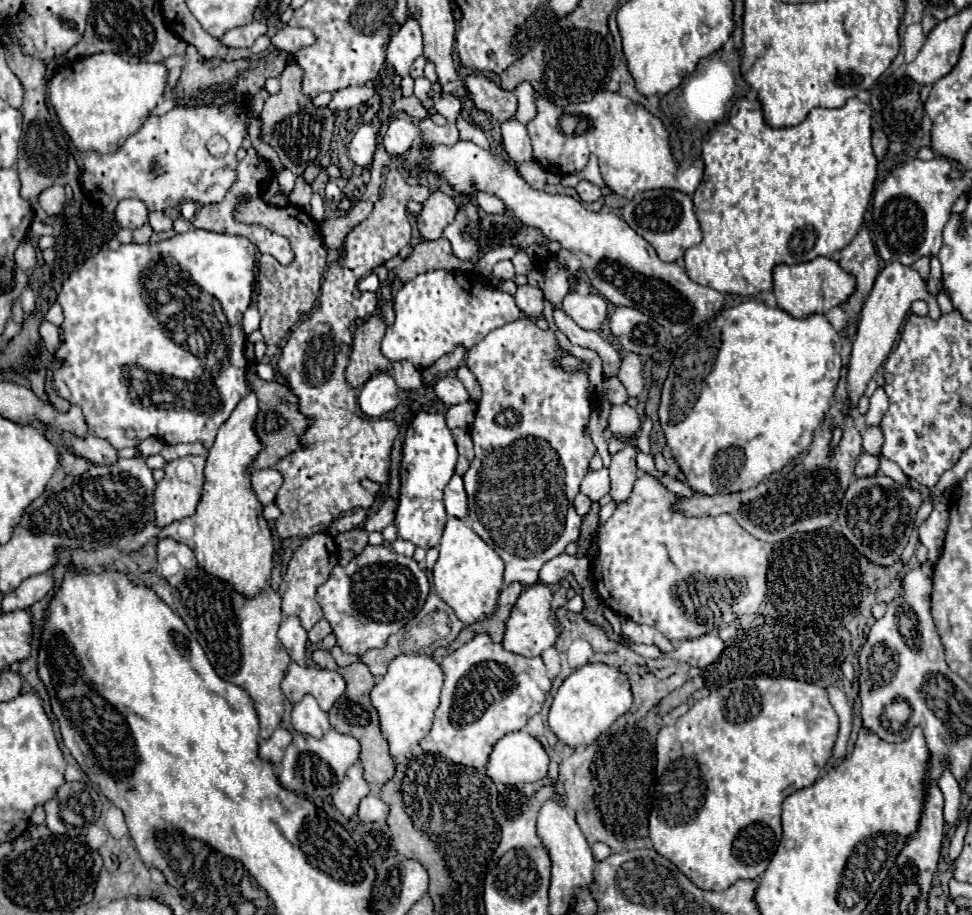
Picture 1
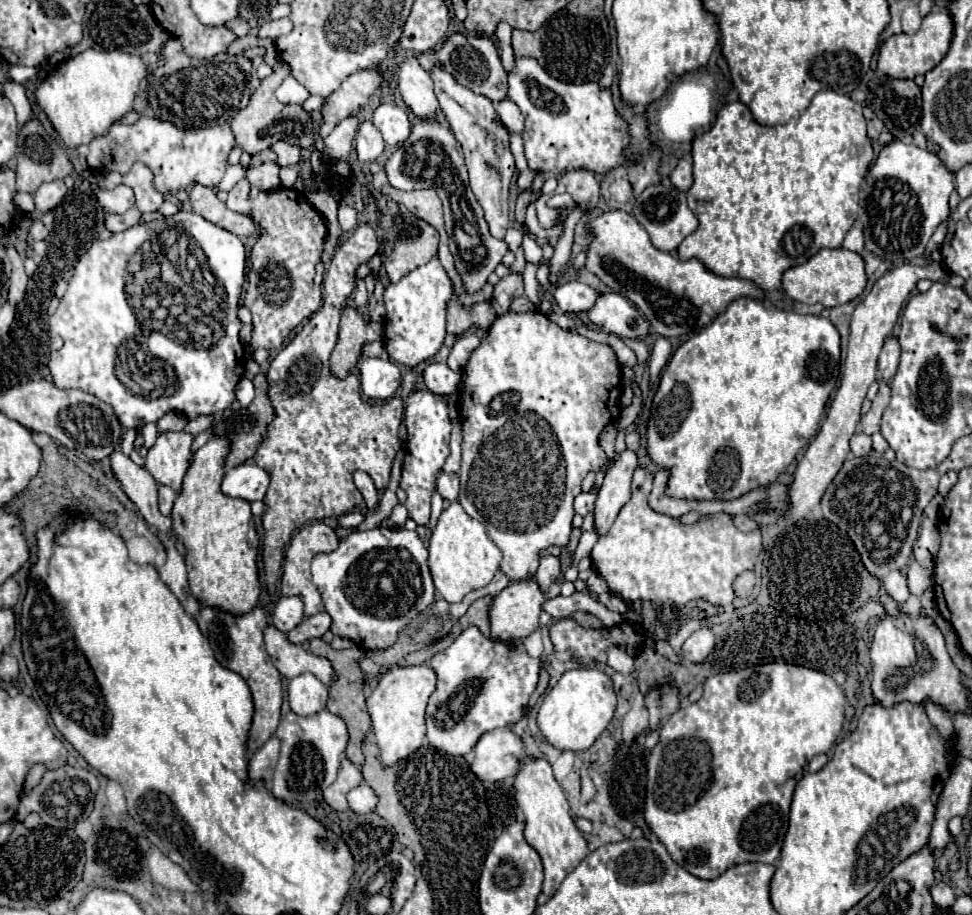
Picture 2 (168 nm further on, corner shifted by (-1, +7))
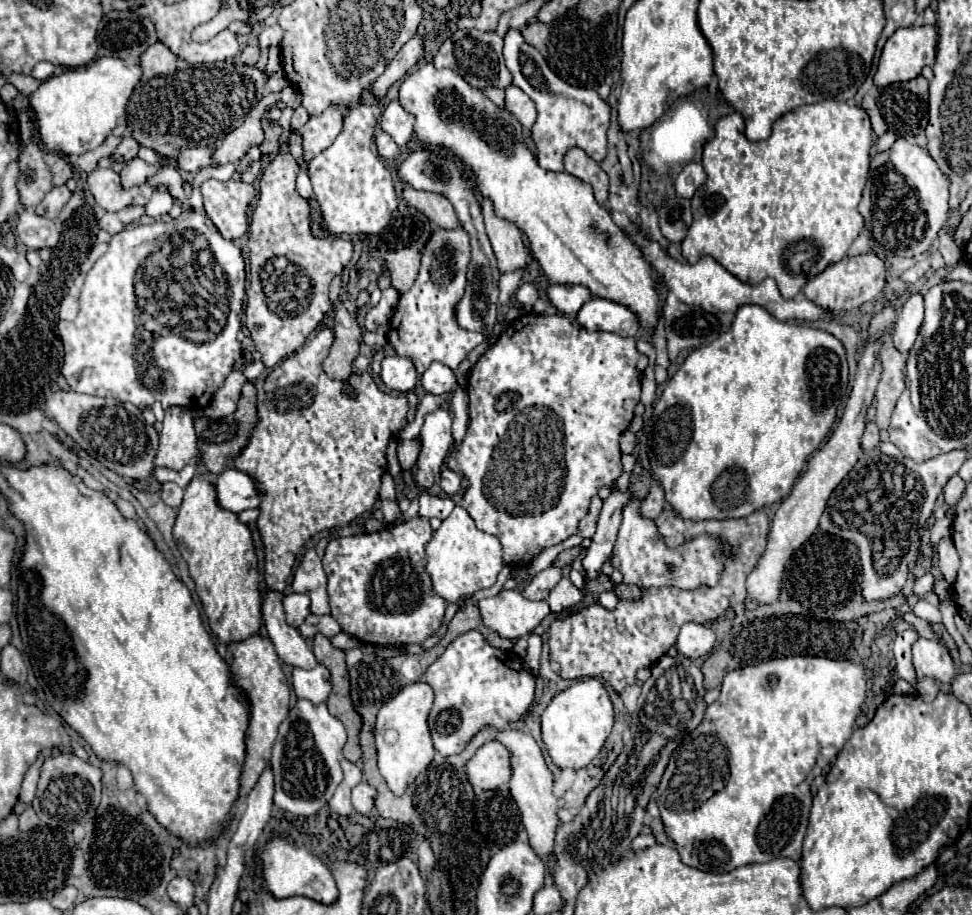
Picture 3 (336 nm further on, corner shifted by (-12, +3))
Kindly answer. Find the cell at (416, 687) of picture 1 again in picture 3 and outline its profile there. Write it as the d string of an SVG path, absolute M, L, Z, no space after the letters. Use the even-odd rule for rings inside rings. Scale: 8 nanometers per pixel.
M416 681L402 687L382 709L376 719L376 749L378 749L378 769L386 779L394 795L402 795L404 789L430 765L436 749L428 729L428 713L432 709L434 691L426 681Z

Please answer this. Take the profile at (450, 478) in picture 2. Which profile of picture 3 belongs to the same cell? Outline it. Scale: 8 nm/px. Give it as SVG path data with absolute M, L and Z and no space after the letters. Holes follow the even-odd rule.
M444 465L442 473L440 473L440 487L446 491L448 497L454 497L460 489L460 475Z

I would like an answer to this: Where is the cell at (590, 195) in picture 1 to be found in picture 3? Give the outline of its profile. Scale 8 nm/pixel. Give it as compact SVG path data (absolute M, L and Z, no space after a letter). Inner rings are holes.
M570 149L564 157L564 165L572 177L582 179L584 183L592 185L598 205L606 203L606 199L608 199L608 175L602 171L602 167L596 161L592 161L582 149Z

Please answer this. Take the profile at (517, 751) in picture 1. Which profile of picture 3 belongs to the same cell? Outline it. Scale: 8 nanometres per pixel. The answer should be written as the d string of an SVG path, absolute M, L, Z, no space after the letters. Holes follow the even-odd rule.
M500 741L484 743L466 763L466 773L476 789L498 789L510 783L510 751Z

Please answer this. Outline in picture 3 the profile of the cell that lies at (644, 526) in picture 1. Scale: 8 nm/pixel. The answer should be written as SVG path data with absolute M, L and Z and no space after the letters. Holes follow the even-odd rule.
M632 499L622 515L622 527L618 531L618 541L614 545L614 553L610 557L612 567L618 569L624 577L626 585L636 585L640 589L650 587L678 587L678 589L698 589L702 585L714 587L720 583L722 571L726 567L726 559L732 557L736 551L724 541L710 535L698 535L682 545L668 547L664 537L660 535L656 523L640 513L642 499Z

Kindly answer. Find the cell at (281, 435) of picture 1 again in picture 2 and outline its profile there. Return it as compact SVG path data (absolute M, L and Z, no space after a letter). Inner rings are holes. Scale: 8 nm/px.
M263 373L253 377L255 399L243 411L233 413L227 419L213 421L211 429L215 437L227 437L231 443L231 451L227 455L227 467L241 465L251 459L265 435L267 423L273 419L273 409L267 397L267 379Z

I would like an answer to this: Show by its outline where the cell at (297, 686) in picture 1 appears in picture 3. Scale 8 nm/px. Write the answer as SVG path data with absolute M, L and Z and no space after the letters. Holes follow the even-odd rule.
M266 591L262 603L262 615L268 629L268 637L274 643L278 657L286 665L300 667L300 669L314 669L320 663L314 657L312 649L308 647L306 639L298 633L298 629L290 627L284 621L284 609L280 601L282 601L282 593Z

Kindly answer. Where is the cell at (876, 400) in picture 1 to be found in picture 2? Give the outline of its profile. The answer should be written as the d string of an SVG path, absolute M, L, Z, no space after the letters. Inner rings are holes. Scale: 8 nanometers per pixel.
M891 335L883 343L883 349L881 349L881 355L879 355L879 371L881 371L881 377L885 381L889 381L895 375L897 365L899 365L899 341L897 341L895 335Z

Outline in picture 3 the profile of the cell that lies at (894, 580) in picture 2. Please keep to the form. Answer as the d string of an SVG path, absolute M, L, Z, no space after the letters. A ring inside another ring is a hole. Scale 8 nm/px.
M918 599L918 603L912 607L912 613L920 619L926 619L930 623L940 623L940 611L932 605L932 603L926 603L924 599Z

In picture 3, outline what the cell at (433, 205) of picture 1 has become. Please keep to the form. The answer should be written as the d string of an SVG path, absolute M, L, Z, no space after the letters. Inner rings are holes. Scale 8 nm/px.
M404 187L402 199L408 205L422 211L426 217L430 217L430 221L434 221L438 227L442 227L442 229L456 229L458 227L454 207L450 205L450 201L446 201L446 197L442 197L438 193L416 191L416 189Z

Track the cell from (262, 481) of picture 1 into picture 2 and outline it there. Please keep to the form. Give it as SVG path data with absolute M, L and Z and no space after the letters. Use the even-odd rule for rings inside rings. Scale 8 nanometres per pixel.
M247 461L229 469L221 481L223 495L237 497L245 501L261 501L269 487L269 473L255 463Z

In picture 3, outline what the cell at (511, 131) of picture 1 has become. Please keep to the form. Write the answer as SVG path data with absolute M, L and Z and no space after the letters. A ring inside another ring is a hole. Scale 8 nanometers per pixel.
M510 85L506 89L506 109L522 123L522 127L530 129L536 121L536 107L530 101L526 93L522 93L518 87Z

